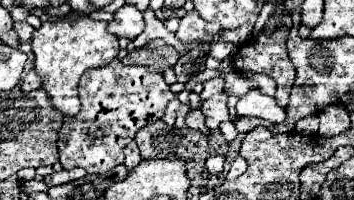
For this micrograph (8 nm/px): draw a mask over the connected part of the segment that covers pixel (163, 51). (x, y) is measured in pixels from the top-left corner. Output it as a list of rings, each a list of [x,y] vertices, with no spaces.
[[[154,39],[144,47],[134,49],[122,59],[124,65],[144,65],[150,71],[160,71],[160,73],[168,67],[174,67],[176,61],[178,61],[178,53],[174,51],[172,45],[168,45],[162,39]]]

